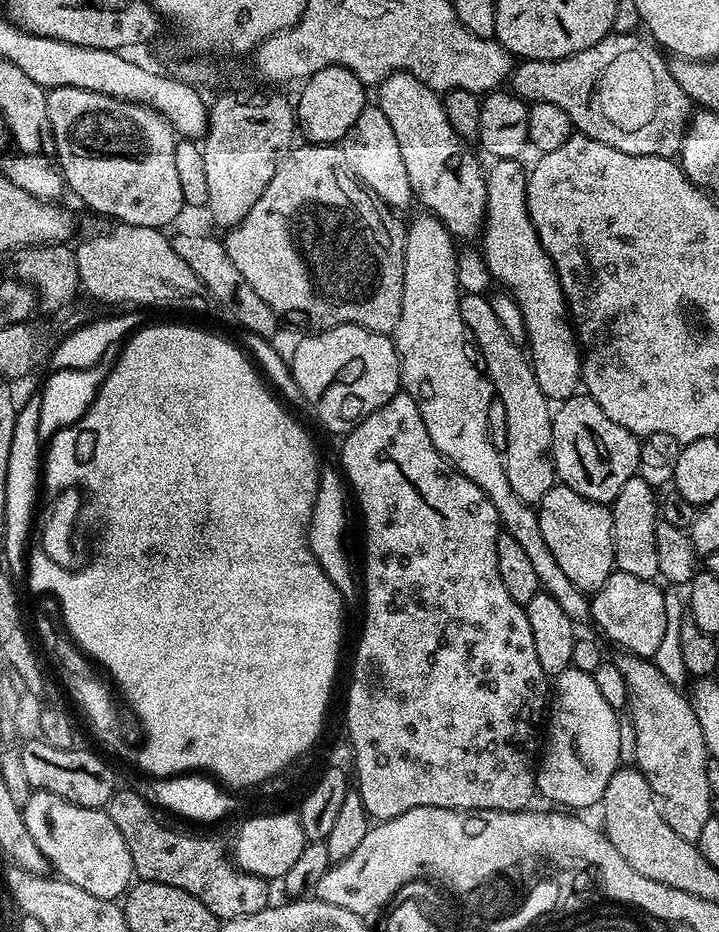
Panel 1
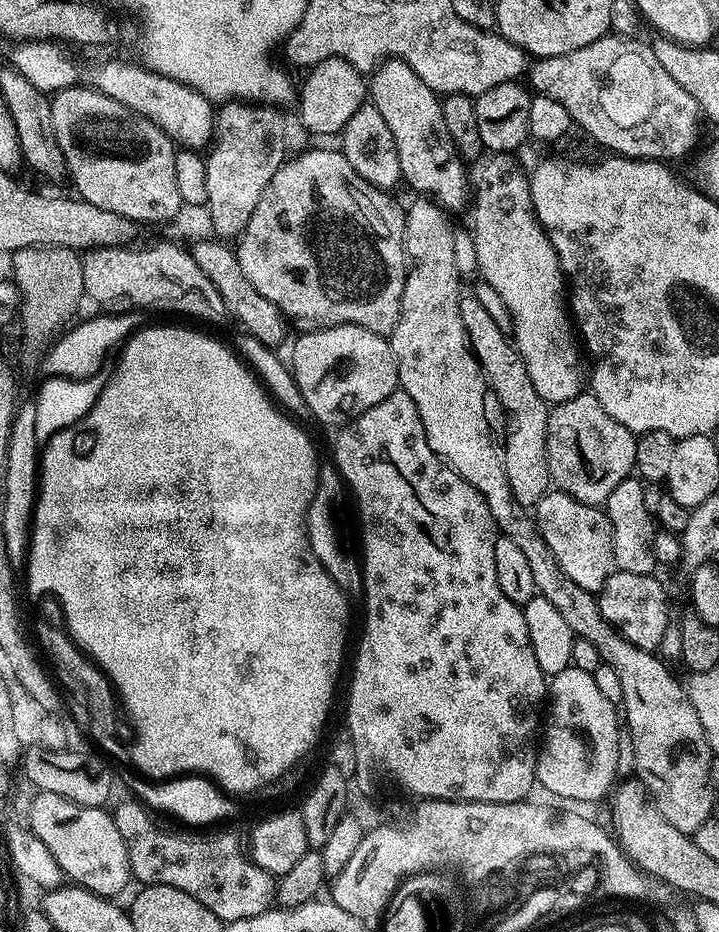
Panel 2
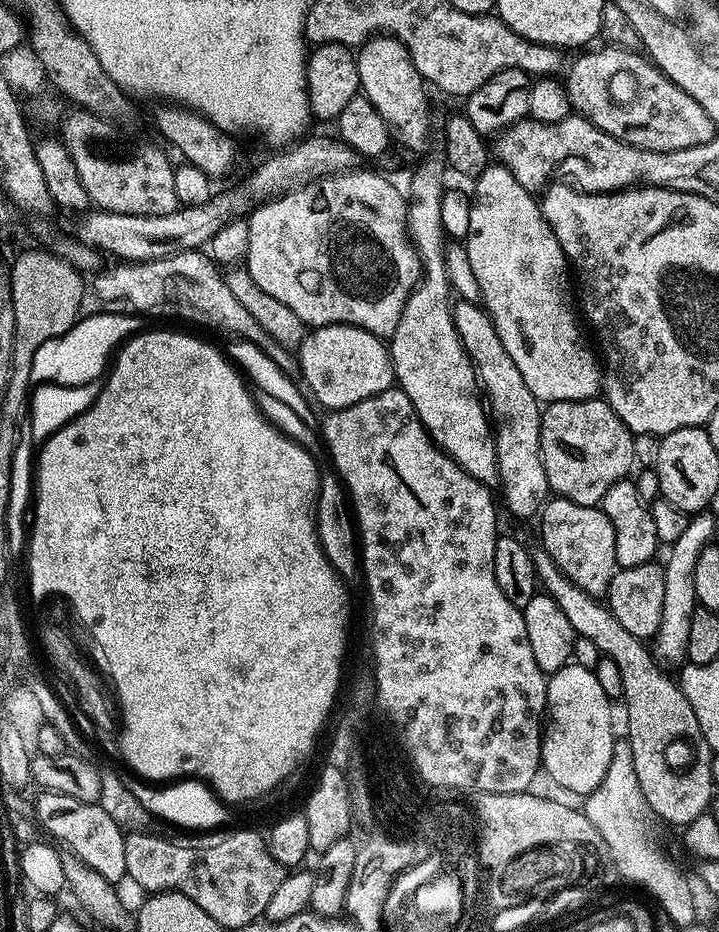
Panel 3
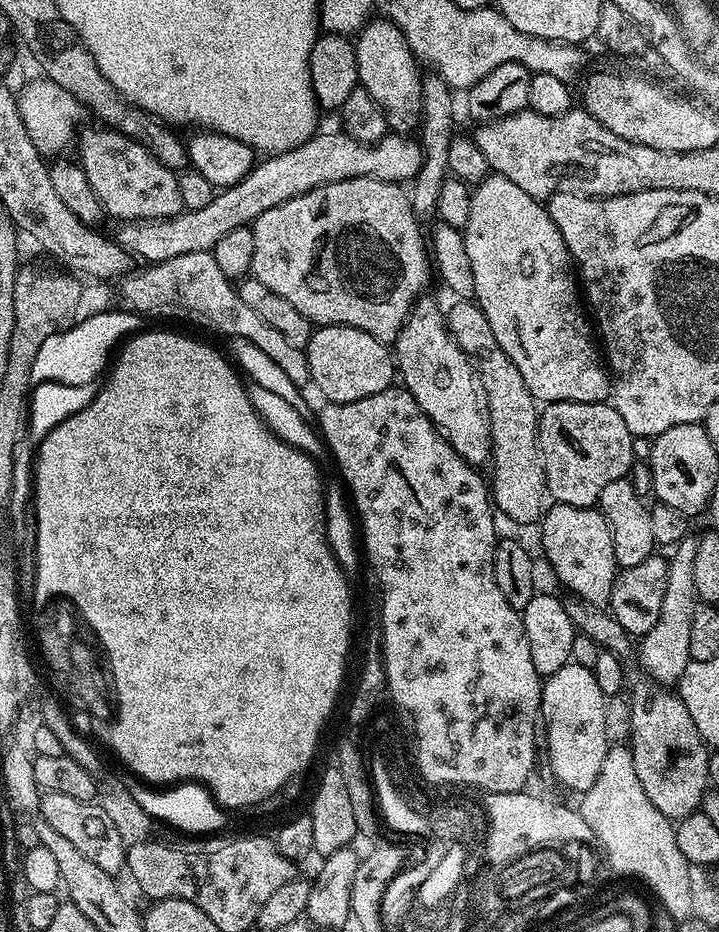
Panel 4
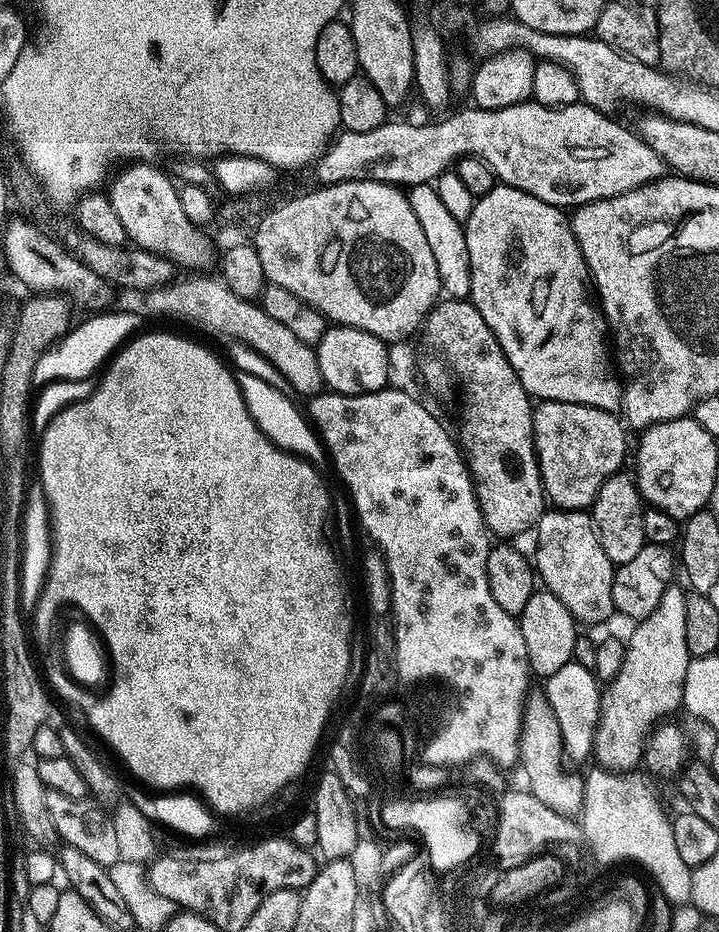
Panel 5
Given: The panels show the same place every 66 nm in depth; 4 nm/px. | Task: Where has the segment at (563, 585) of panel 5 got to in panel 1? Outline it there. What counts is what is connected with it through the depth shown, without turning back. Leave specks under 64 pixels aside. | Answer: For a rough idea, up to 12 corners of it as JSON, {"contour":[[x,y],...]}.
{"contour":[[557,482],[536,517],[562,574],[595,594],[616,568],[611,511]]}

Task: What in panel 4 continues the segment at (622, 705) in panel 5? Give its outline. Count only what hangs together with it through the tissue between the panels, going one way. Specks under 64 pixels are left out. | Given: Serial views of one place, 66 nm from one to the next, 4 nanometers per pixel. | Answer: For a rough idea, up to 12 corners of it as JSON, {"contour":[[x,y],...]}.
{"contour":[[697,537],[676,545],[654,630],[638,640],[640,664],[675,685],[690,660],[698,603]]}

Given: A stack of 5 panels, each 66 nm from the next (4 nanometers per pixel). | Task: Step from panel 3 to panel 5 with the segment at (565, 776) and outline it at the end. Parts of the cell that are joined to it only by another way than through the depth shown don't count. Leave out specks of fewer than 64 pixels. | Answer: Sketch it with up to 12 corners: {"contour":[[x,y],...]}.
{"contour":[[573,662],[547,677],[543,694],[558,720],[565,757],[596,746],[602,688]]}

